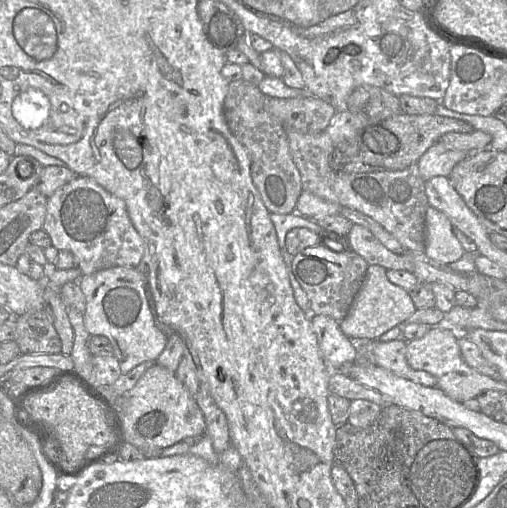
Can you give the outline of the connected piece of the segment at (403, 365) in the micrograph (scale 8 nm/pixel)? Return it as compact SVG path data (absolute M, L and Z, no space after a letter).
M403 338L389 342L379 340L373 340L373 342L373 354L377 366L414 383L427 387L436 387L437 380L433 375L410 367L406 359L407 342Z

